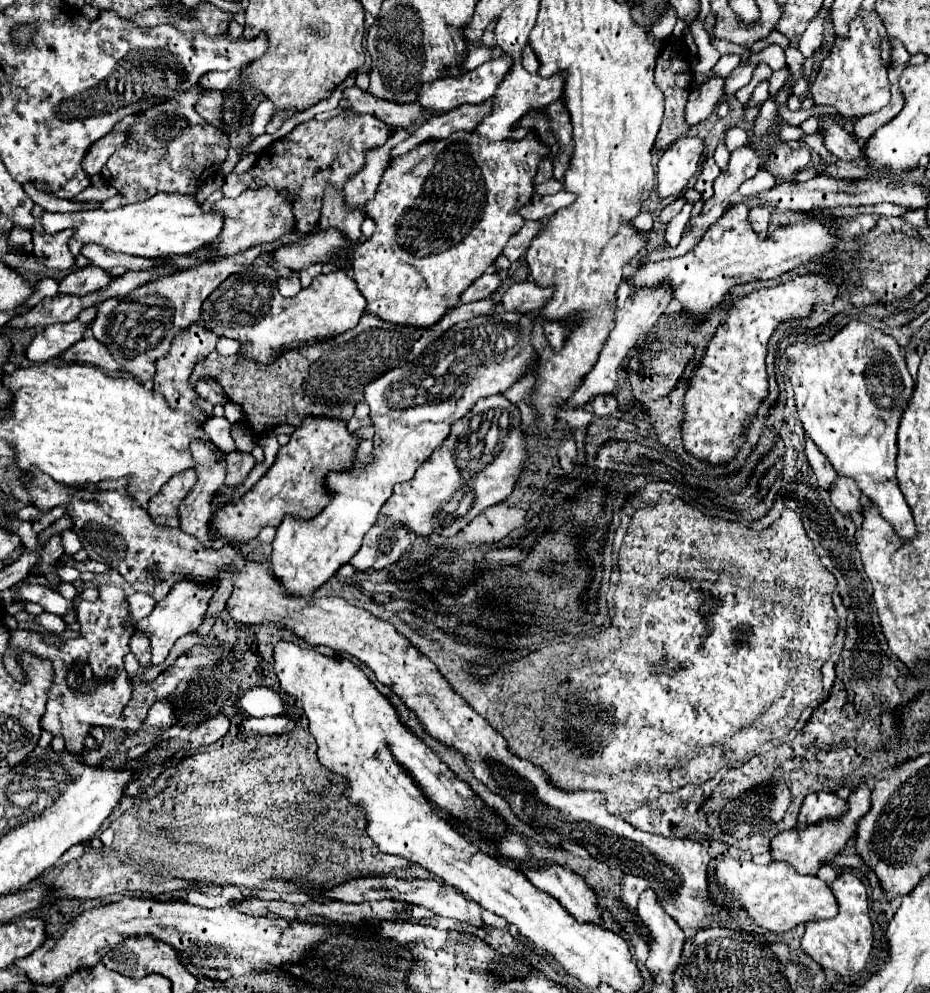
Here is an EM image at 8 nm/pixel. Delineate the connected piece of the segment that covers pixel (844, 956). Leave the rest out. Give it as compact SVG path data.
M842 872L836 882L830 884L836 900L838 900L838 916L832 920L812 920L806 922L806 934L802 936L802 950L812 956L822 968L836 970L842 976L858 974L866 968L874 950L874 932L872 920L868 914L868 894L866 886L850 872Z

